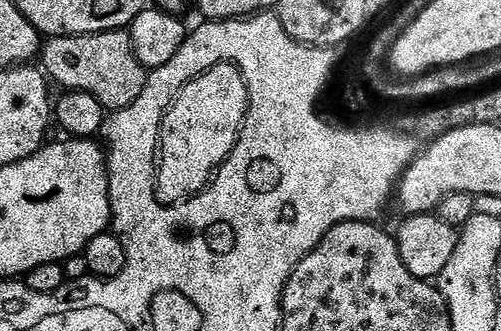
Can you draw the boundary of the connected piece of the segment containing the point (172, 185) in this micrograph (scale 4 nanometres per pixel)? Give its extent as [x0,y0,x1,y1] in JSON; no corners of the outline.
[150,61,250,213]

